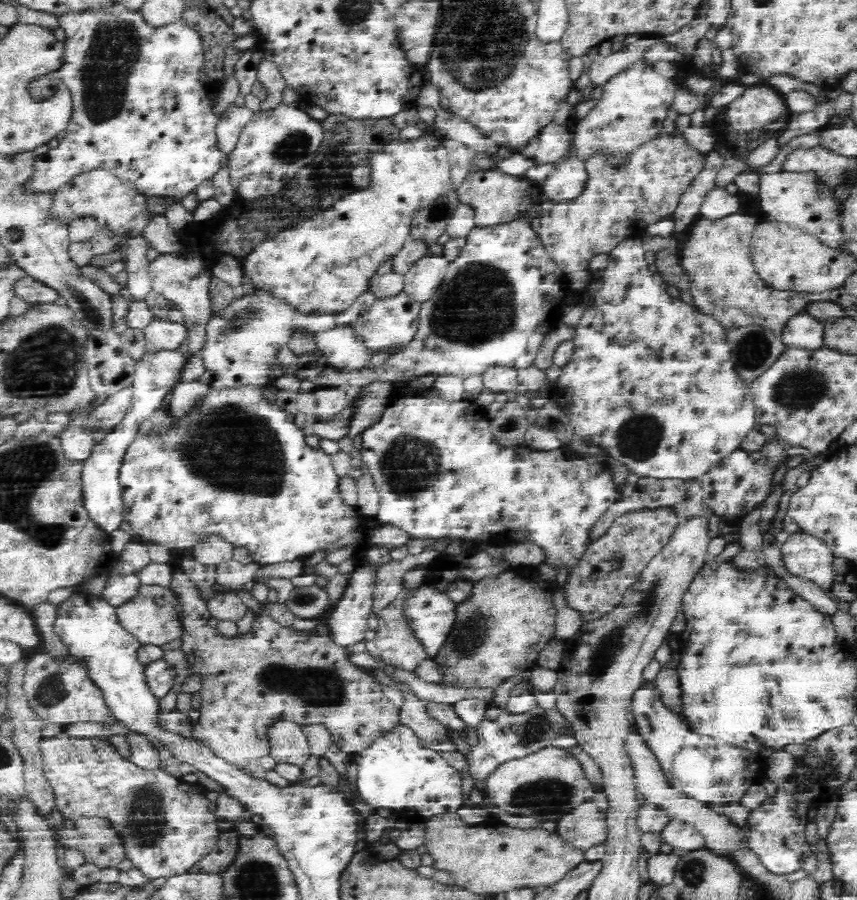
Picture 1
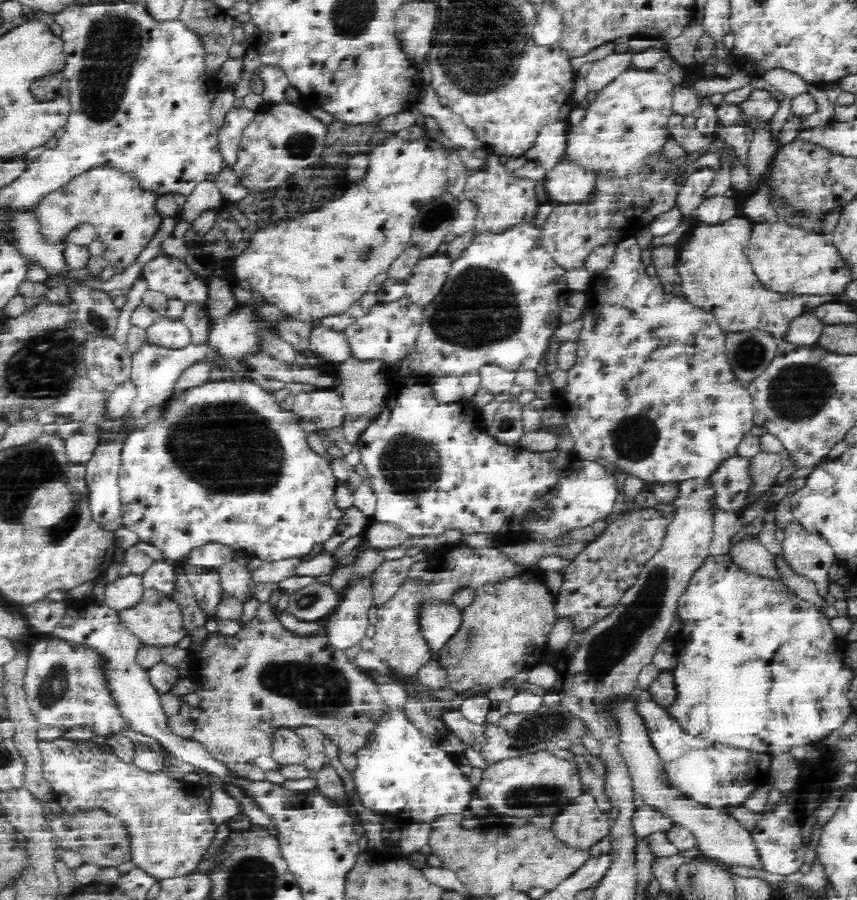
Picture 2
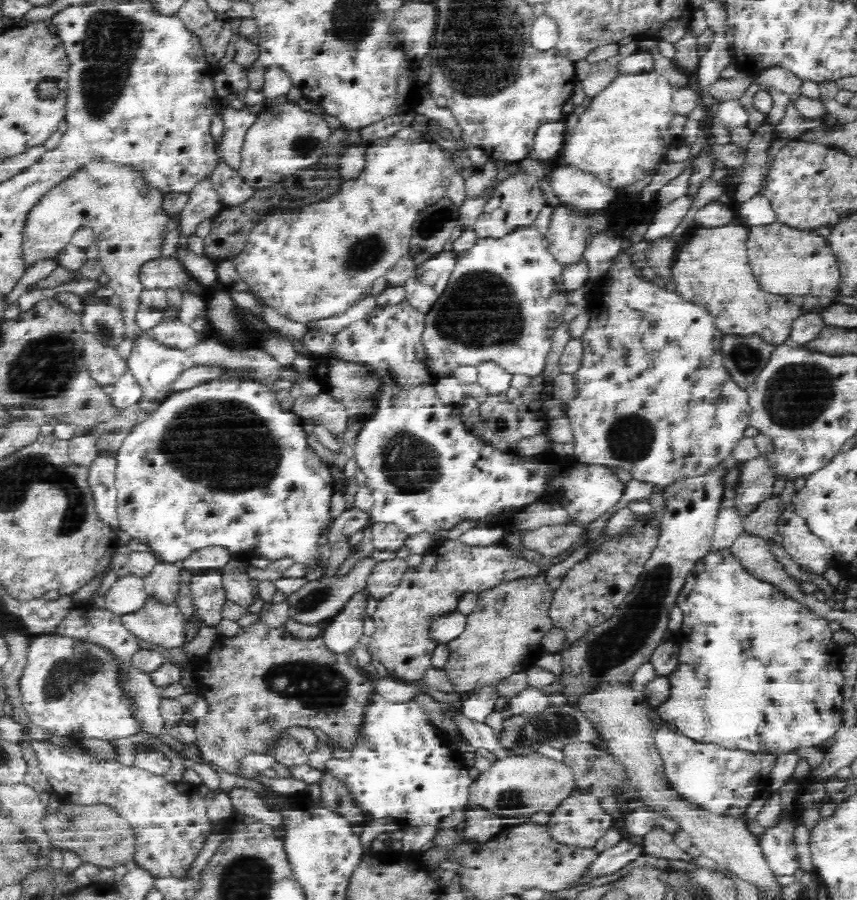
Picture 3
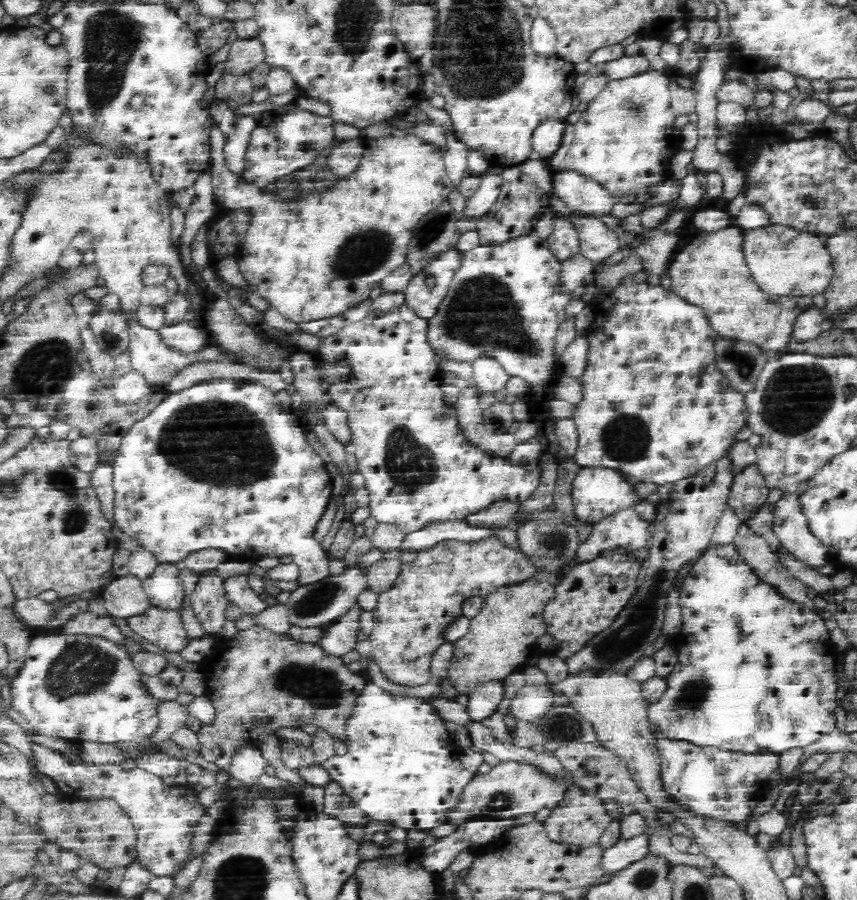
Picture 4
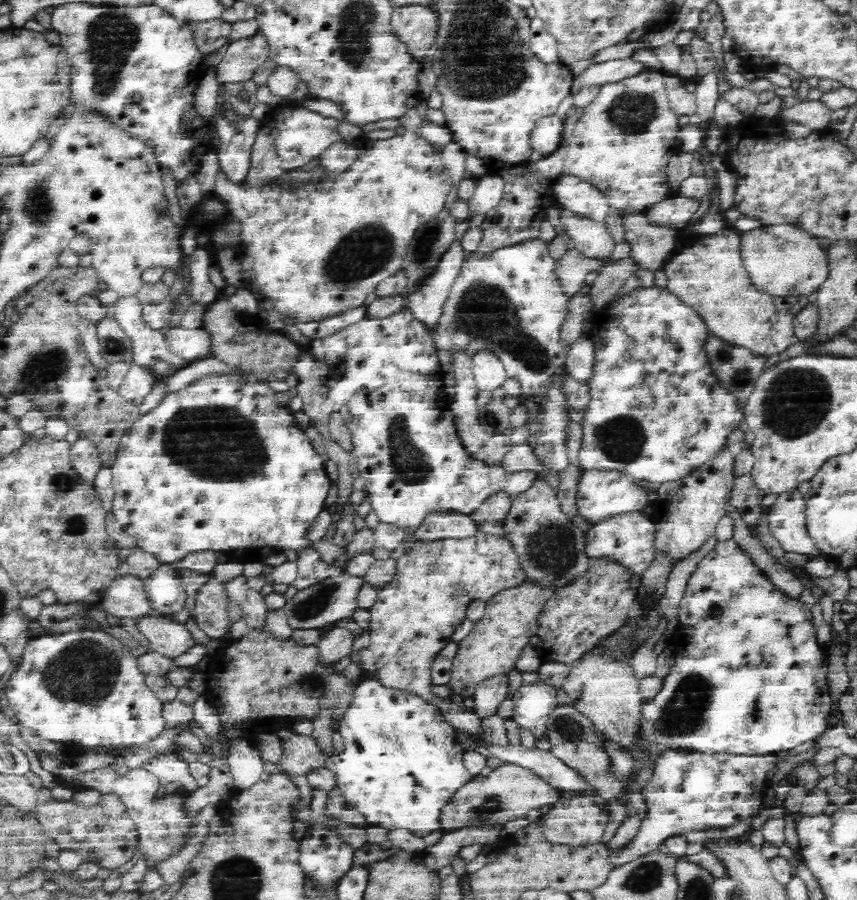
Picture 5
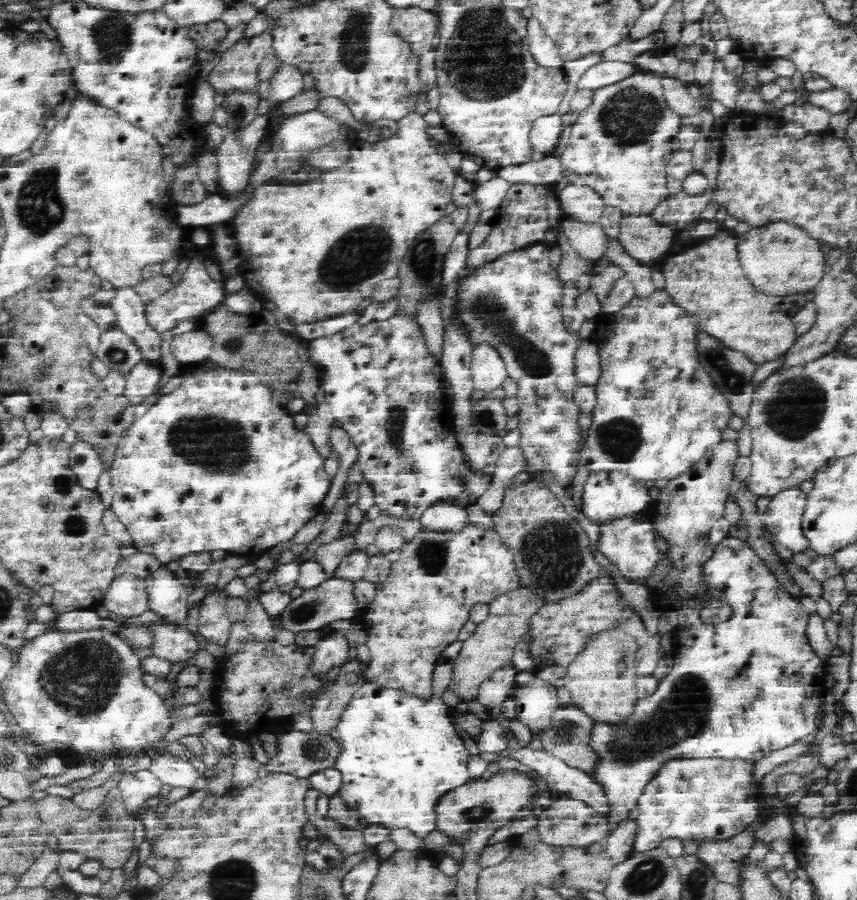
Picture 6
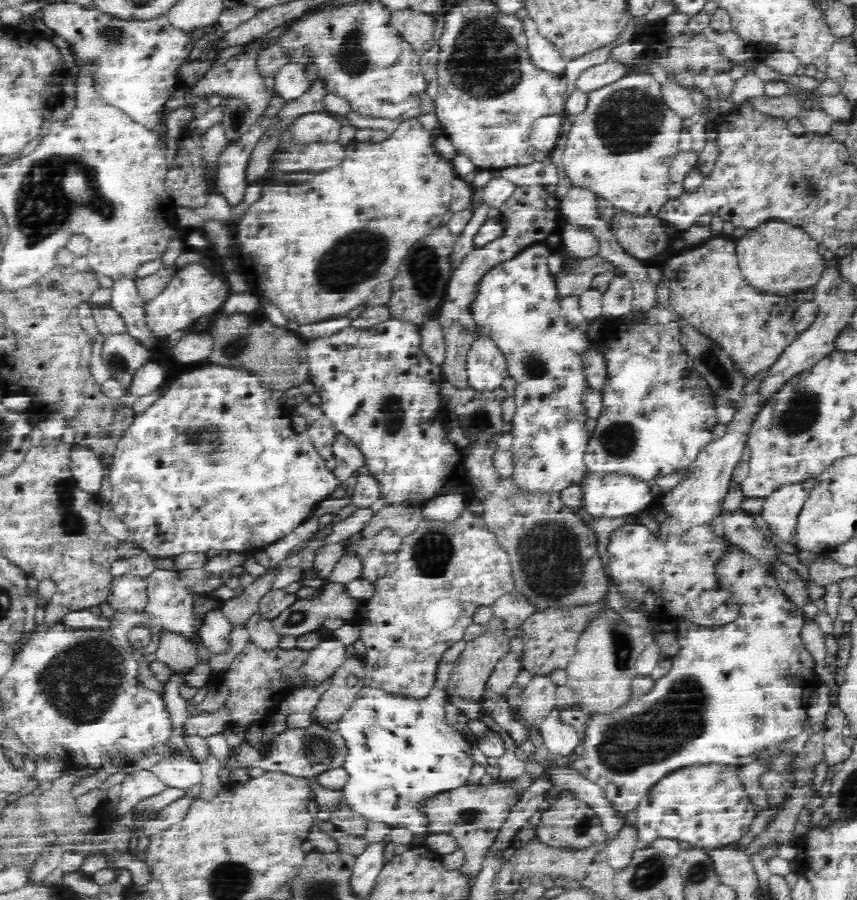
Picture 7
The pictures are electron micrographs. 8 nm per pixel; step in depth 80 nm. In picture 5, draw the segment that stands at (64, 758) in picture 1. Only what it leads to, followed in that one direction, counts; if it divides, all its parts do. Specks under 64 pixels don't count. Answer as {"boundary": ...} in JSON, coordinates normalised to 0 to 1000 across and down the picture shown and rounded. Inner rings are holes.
{"boundary":[[[44,836],[44,844],[49,853],[65,862],[75,866],[75,872],[89,880],[93,876],[114,877],[119,882],[135,881],[147,894],[148,901],[156,911],[162,926],[162,946],[172,953],[172,959],[176,962],[175,968],[181,968],[180,958],[189,958],[207,949],[212,933],[217,931],[217,926],[222,923],[222,909],[211,899],[216,880],[204,880],[197,878],[189,886],[182,886],[187,878],[186,864],[182,864],[168,852],[153,854],[145,862],[139,862],[131,852],[119,853],[119,856],[105,856],[105,858],[90,858],[85,847],[81,847],[76,853],[69,853],[70,844],[51,836]]]}

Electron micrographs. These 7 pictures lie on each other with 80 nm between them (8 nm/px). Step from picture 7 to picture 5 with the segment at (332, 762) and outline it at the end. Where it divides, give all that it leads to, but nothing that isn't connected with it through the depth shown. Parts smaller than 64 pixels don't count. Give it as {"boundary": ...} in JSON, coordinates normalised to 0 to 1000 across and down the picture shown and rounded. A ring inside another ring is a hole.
{"boundary":[[[342,813],[337,819],[328,821],[329,838],[323,853],[338,862],[355,862],[362,856],[380,852],[380,847],[390,838],[380,837],[365,817]]]}

